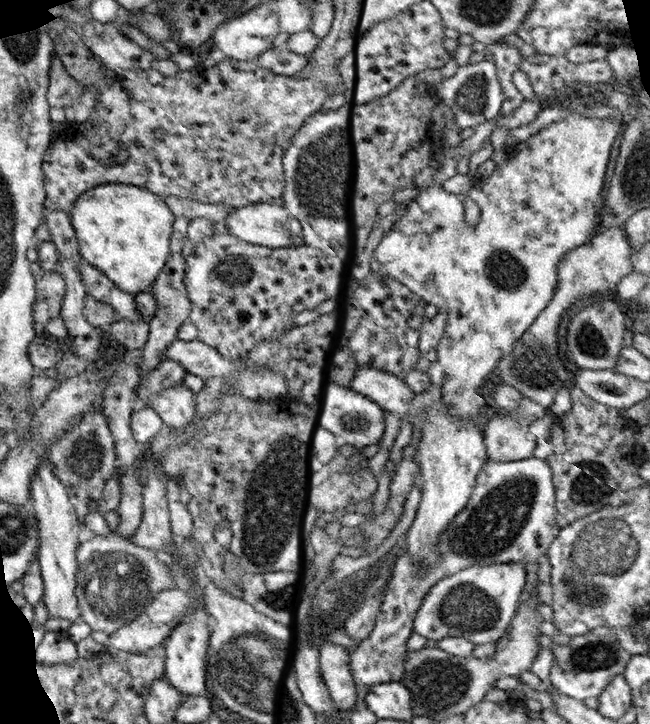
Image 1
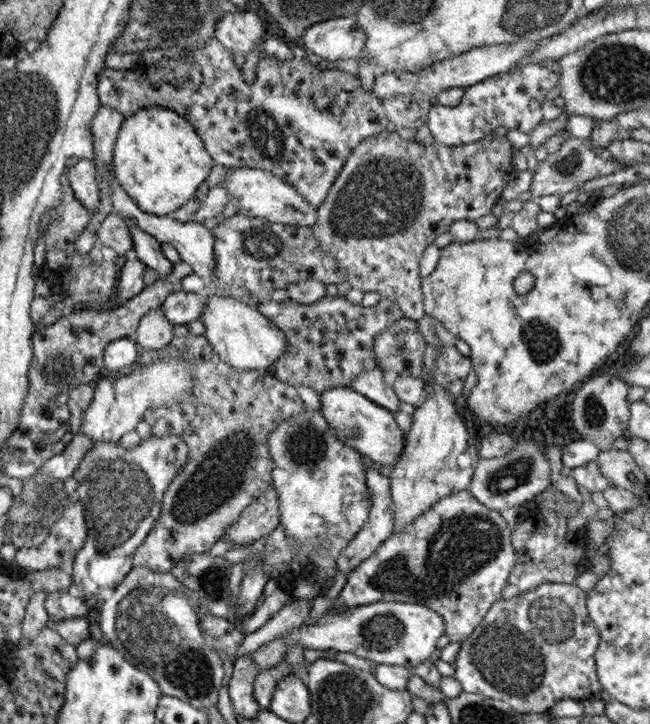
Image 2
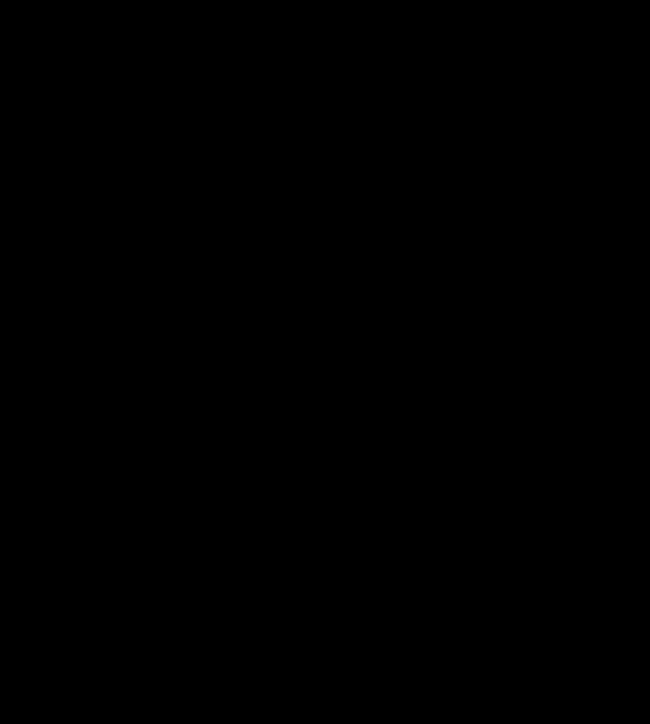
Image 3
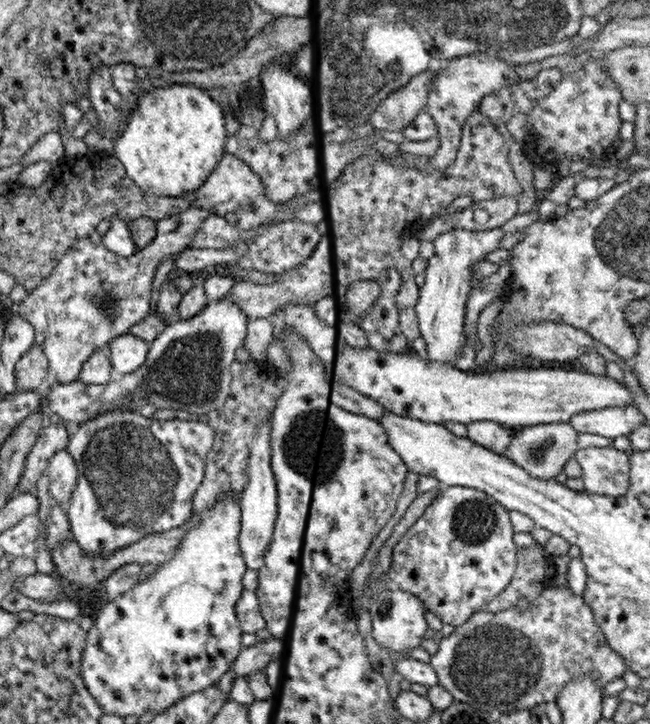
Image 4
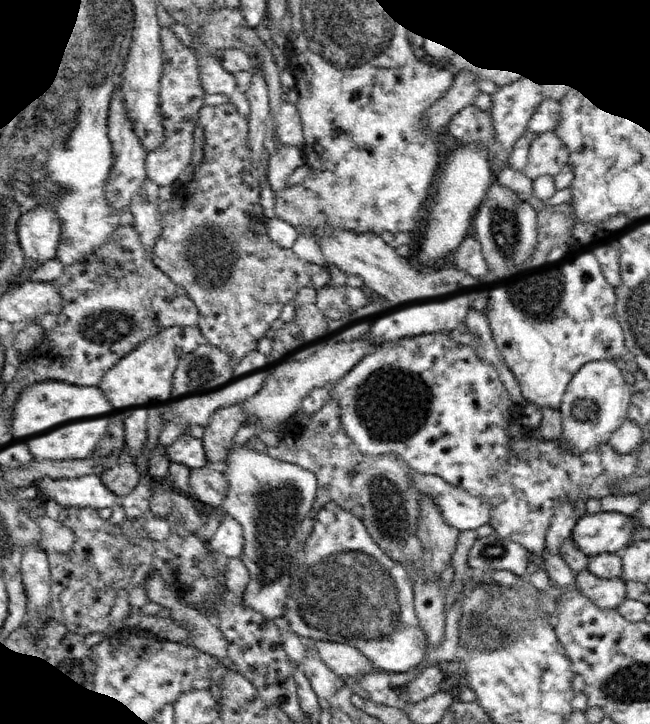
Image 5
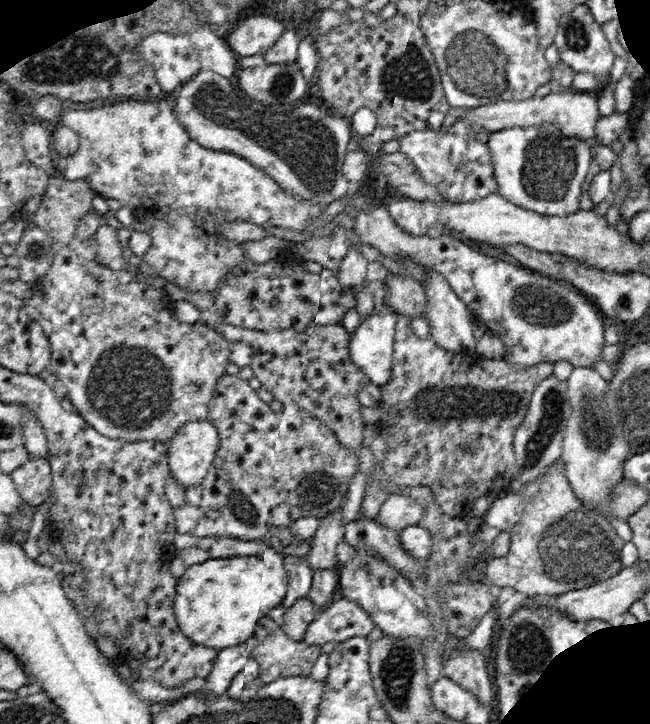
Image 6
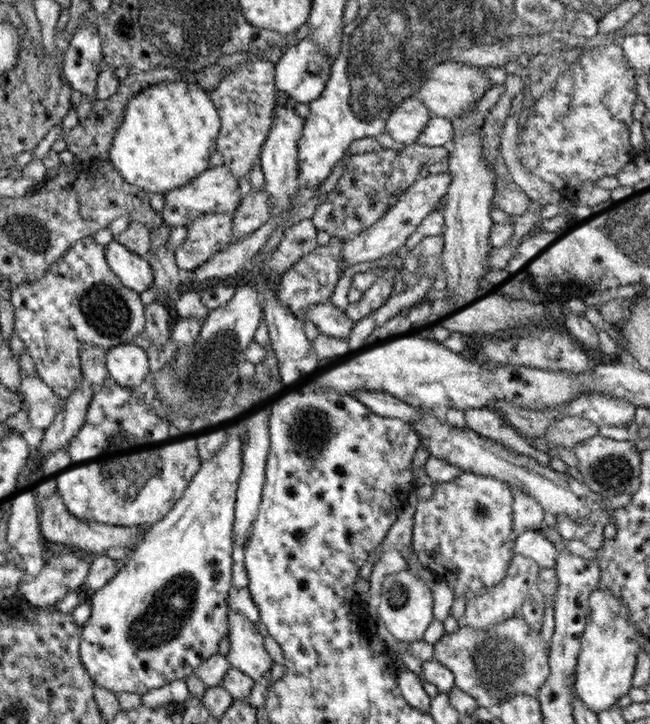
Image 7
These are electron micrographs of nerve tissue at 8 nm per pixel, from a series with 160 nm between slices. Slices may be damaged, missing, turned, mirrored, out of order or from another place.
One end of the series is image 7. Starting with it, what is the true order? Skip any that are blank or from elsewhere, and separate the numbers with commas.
7, 4, 5, 2, 1, 6

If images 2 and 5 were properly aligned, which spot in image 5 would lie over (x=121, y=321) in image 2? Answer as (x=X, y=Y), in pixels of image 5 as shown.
(x=199, y=522)

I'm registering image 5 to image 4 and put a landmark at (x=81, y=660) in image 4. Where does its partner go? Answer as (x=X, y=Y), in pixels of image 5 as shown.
(x=488, y=712)

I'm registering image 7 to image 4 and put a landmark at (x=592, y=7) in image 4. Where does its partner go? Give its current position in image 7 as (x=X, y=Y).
(x=597, y=12)

